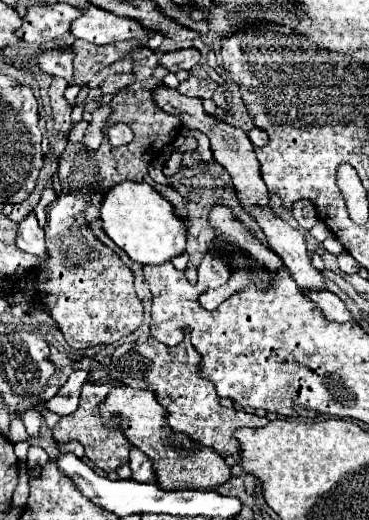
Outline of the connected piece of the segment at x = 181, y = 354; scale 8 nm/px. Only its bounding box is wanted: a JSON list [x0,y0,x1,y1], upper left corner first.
[109,332,267,458]

